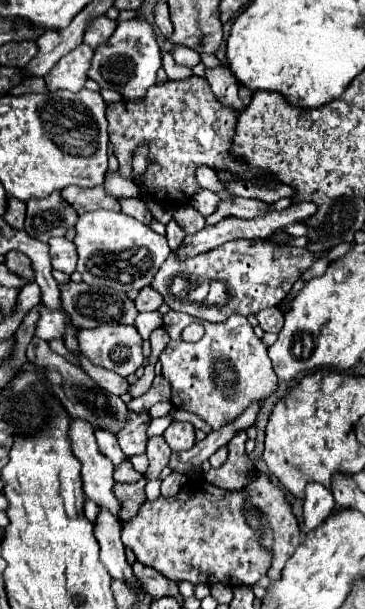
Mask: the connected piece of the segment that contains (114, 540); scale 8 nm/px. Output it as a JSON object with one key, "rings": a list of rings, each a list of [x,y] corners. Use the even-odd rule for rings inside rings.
{"rings":[[[100,507],[98,517],[94,521],[94,537],[98,539],[100,545],[100,561],[106,565],[108,573],[114,579],[124,579],[126,583],[130,583],[132,589],[138,591],[140,587],[136,583],[132,567],[126,563],[120,531],[122,531],[122,521],[108,509]]]}

